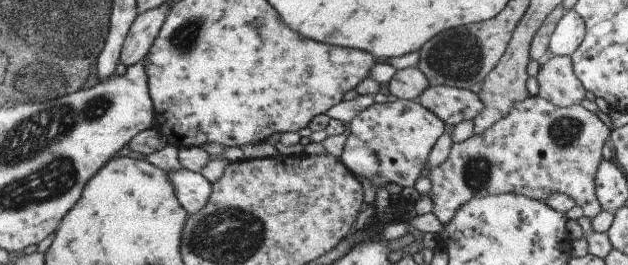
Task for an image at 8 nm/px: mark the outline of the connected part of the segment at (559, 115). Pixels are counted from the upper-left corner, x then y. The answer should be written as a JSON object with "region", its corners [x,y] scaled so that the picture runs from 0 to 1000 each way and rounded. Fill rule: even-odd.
{"region":[[[857,358],[836,362],[833,377],[817,392],[811,423],[798,442],[783,479],[766,506],[753,513],[731,540],[720,540],[712,596],[697,630],[683,649],[686,717],[680,732],[669,732],[653,706],[639,721],[648,766],[661,766],[680,740],[686,751],[689,815],[704,853],[715,842],[721,815],[753,740],[775,740],[795,732],[826,732],[849,755],[868,755],[876,732],[901,732],[927,792],[928,823],[941,830],[954,804],[955,777],[947,747],[947,687],[944,664],[959,604],[957,558],[970,532],[971,491],[938,415],[925,396],[884,400]]]}

